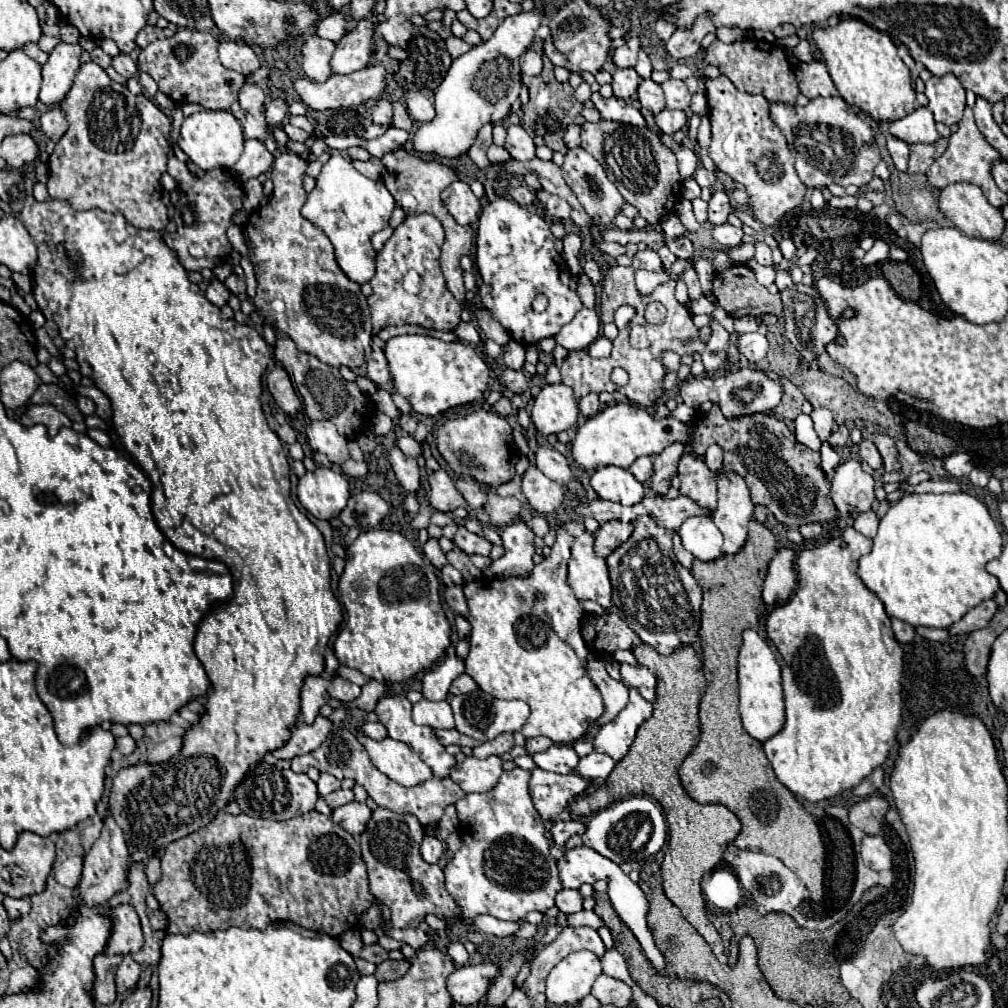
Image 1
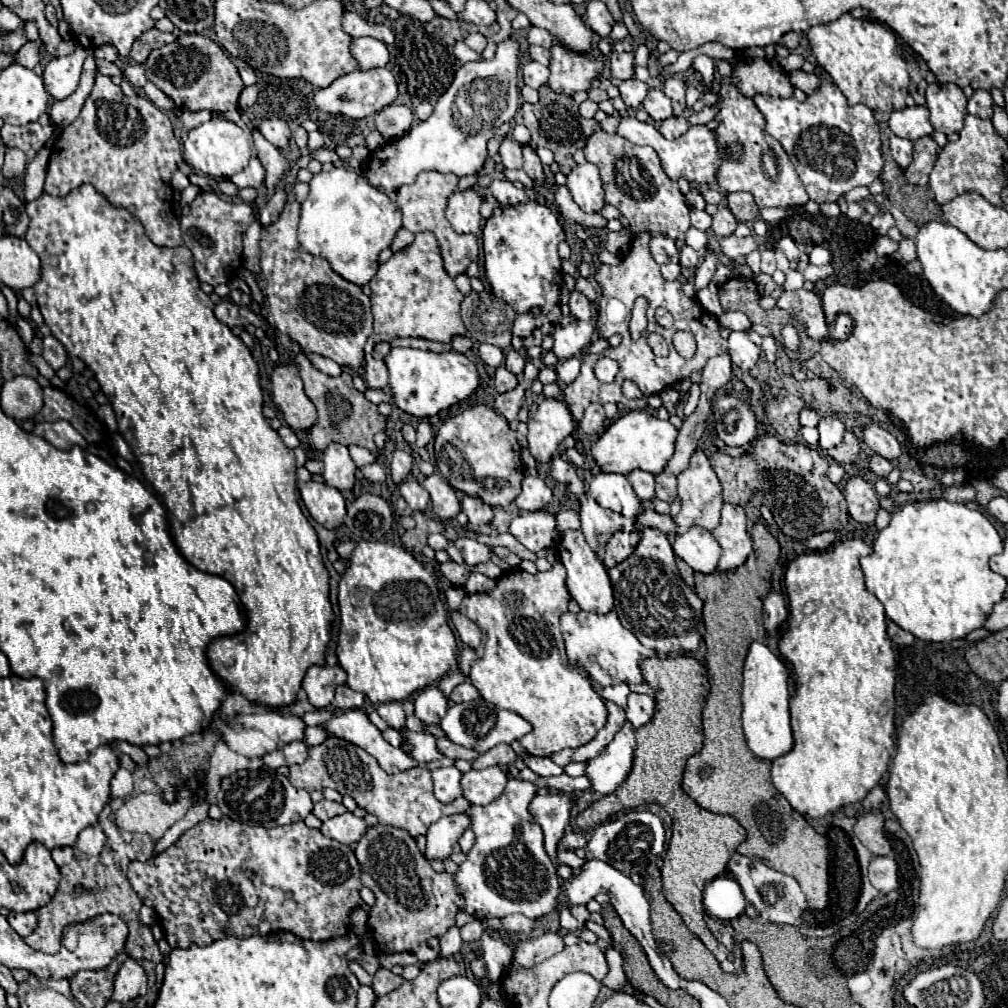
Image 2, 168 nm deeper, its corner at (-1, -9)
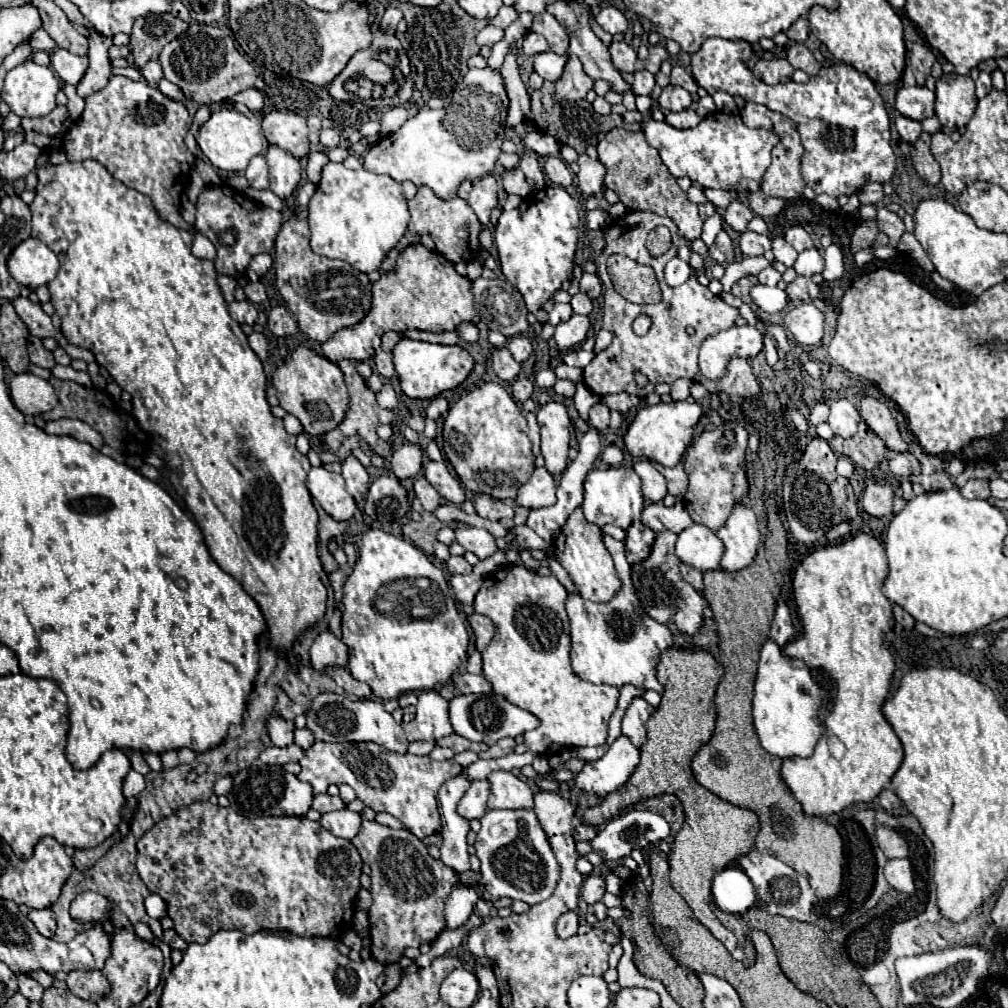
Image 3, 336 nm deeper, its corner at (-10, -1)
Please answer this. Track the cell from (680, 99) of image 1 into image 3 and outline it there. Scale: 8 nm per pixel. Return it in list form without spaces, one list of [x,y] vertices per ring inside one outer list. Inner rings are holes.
[[[675,65],[671,71],[671,85],[679,85],[679,87],[687,89],[689,93],[697,93],[697,87],[699,87],[695,83],[695,79],[691,77],[691,73],[679,65]]]

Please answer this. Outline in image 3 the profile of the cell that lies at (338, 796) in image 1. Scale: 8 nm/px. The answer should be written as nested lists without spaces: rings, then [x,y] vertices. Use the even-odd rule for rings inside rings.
[[[315,795],[313,797],[313,809],[317,809],[319,813],[329,813],[329,811],[337,811],[337,809],[345,809],[345,801],[341,797],[331,797],[331,795]]]

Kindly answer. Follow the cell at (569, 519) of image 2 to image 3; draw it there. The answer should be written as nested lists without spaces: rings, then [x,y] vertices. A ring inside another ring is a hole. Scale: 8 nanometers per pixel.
[[[619,465],[619,467],[609,467],[609,469],[593,469],[587,473],[585,479],[585,501],[581,505],[583,515],[589,523],[595,523],[599,527],[611,523],[621,529],[627,529],[631,521],[641,513],[643,509],[643,493],[641,493],[641,479],[635,473],[635,469]]]

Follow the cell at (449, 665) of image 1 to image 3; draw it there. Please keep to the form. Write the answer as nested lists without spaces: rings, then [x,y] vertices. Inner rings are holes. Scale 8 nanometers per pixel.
[[[435,689],[423,691],[415,709],[415,721],[402,724],[409,742],[437,741],[453,733],[449,721],[449,701],[443,699]]]

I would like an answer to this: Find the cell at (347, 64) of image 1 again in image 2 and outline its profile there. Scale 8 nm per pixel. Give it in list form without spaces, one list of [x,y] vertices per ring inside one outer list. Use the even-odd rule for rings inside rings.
[[[358,37],[352,43],[352,55],[358,59],[360,69],[384,67],[388,63],[388,47],[384,41],[374,37]]]

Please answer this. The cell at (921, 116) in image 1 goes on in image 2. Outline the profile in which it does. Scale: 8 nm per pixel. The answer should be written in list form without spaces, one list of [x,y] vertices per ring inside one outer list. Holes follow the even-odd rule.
[[[912,105],[912,107],[892,111],[888,125],[898,137],[906,137],[910,141],[916,141],[916,139],[926,137],[934,131],[928,121],[928,115],[930,113],[926,113],[924,105]]]

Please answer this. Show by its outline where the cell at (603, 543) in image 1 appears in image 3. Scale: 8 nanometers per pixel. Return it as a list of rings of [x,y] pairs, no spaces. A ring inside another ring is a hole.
[[[639,521],[631,523],[631,527],[627,529],[627,537],[625,537],[625,557],[627,557],[627,561],[629,563],[643,561],[649,555],[653,541],[655,541],[653,529],[647,529]]]

